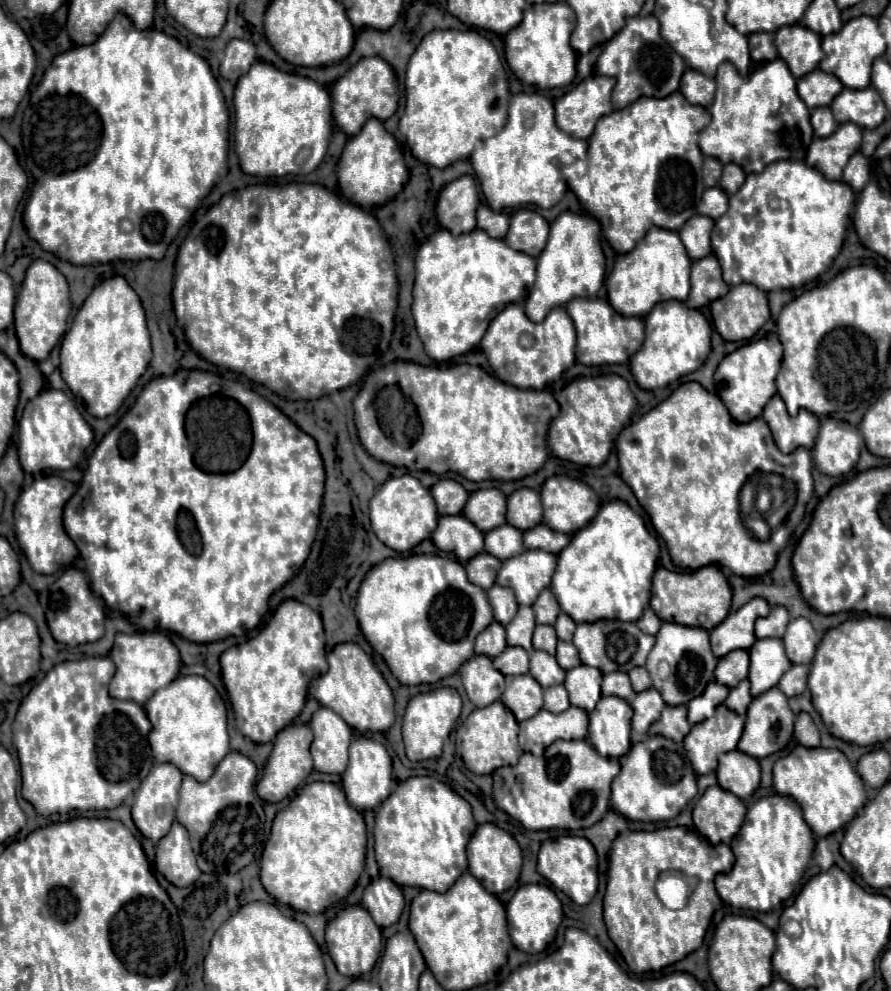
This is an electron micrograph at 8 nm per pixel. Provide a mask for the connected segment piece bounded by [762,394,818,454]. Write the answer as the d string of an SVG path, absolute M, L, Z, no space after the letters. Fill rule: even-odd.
M774 394L770 398L770 402L766 404L762 418L772 428L774 442L784 454L792 452L798 446L812 448L816 432L818 432L818 418L812 416L812 412L800 410L800 414L796 418L792 418L792 416L788 416L782 398L778 394Z

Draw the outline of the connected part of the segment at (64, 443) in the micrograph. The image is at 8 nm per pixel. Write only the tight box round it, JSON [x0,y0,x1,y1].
[18,388,92,474]

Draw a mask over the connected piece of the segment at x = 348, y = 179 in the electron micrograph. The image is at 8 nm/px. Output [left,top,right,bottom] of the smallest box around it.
[338,118,408,208]

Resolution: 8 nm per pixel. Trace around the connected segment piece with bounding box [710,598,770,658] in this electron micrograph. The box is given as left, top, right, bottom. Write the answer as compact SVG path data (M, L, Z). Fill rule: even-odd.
M752 598L736 612L730 612L726 620L722 620L710 632L710 644L716 658L726 656L732 650L744 648L748 650L754 642L754 620L760 616L768 616L770 604L764 598Z

